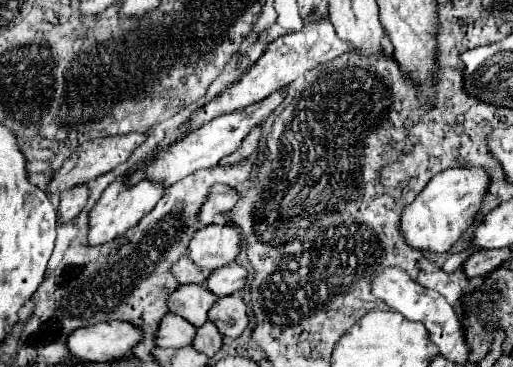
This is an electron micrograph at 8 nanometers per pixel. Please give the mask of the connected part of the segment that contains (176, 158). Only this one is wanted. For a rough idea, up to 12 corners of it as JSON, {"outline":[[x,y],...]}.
{"outline":[[287,97],[221,115],[149,165],[131,181],[177,183],[215,167],[239,149],[253,127]]}

